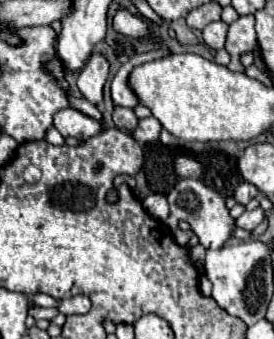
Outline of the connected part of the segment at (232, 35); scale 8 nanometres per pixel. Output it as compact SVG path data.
M241 16L237 22L233 22L229 26L229 34L227 34L227 44L225 50L231 54L231 62L229 62L229 70L231 72L243 72L245 68L239 62L239 54L245 50L253 50L257 46L257 38L255 38L255 18L249 16Z

